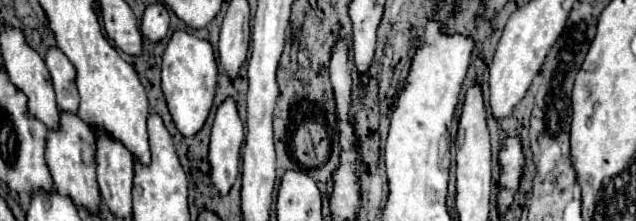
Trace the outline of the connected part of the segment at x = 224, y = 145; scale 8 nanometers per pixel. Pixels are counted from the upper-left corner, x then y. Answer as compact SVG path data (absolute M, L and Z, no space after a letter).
M227 99L215 113L209 145L211 181L225 197L239 175L239 149L243 143L243 123L233 99Z

